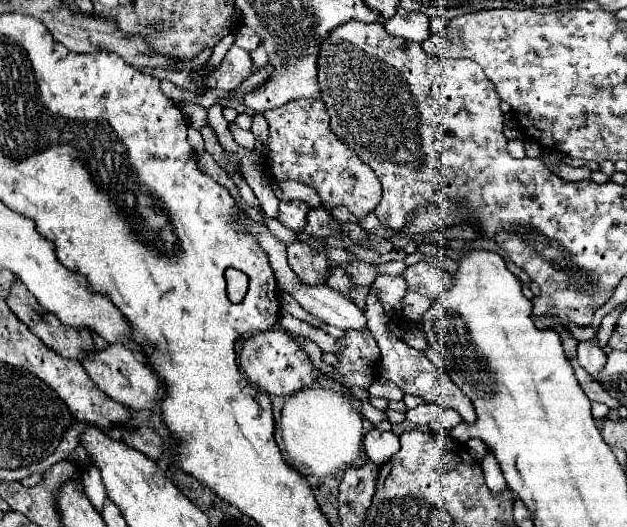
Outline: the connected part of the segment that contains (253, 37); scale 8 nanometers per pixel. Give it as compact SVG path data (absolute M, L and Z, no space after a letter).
M243 25L243 27L239 29L239 33L237 33L235 43L237 43L239 47L243 47L245 51L255 51L255 49L259 47L261 39L257 37L257 33L255 33L253 29L249 29L249 27L245 27L245 25Z

